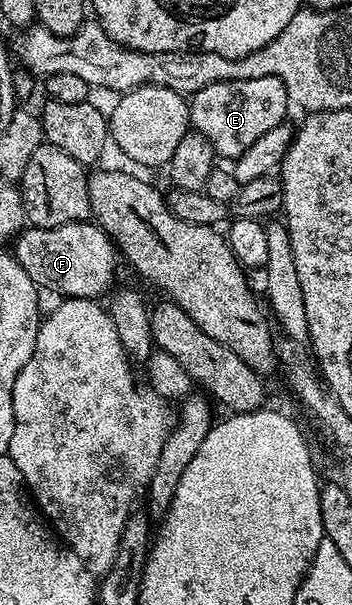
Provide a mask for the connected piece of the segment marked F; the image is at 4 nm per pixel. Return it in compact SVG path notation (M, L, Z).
M92 221L72 222L55 228L26 228L17 235L16 246L17 263L42 291L54 290L61 294L57 296L65 298L97 300L114 289L113 277L117 274L119 254L105 231Z

